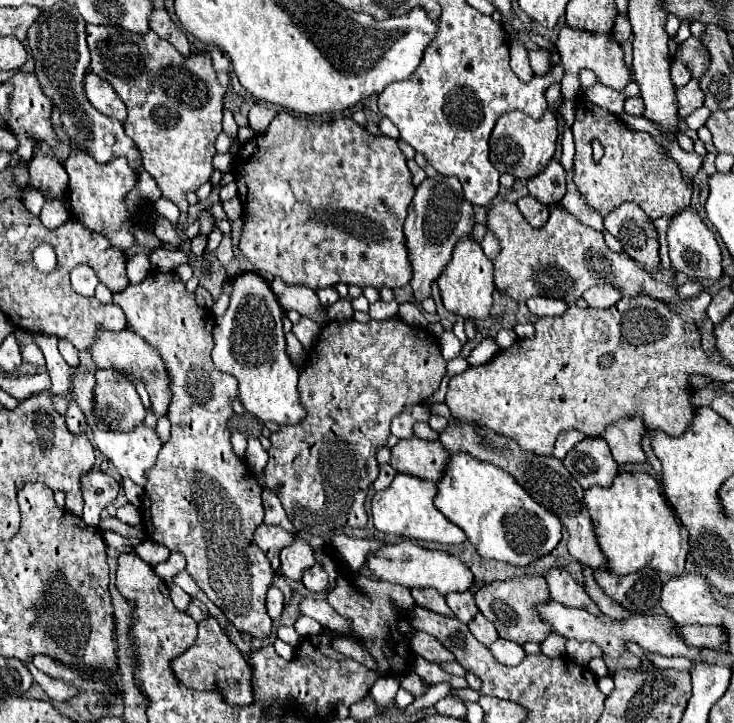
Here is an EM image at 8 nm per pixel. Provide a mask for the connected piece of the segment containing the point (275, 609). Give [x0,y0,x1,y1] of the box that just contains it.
[267,588,283,620]

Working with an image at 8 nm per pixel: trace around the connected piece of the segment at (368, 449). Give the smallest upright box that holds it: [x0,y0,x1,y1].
[265,316,447,536]

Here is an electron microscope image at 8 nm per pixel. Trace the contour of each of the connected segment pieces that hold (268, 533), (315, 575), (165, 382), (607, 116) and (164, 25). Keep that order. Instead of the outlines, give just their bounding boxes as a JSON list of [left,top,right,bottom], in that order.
[[257,524,293,572],[303,564,329,592],[89,328,169,418],[571,96,691,220],[151,8,191,58]]

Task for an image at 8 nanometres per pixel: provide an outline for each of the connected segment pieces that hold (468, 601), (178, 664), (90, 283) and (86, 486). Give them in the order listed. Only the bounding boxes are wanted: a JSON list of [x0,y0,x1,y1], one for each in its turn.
[[445,592,479,624],[173,616,253,704],[70,266,99,297],[81,470,119,524]]

